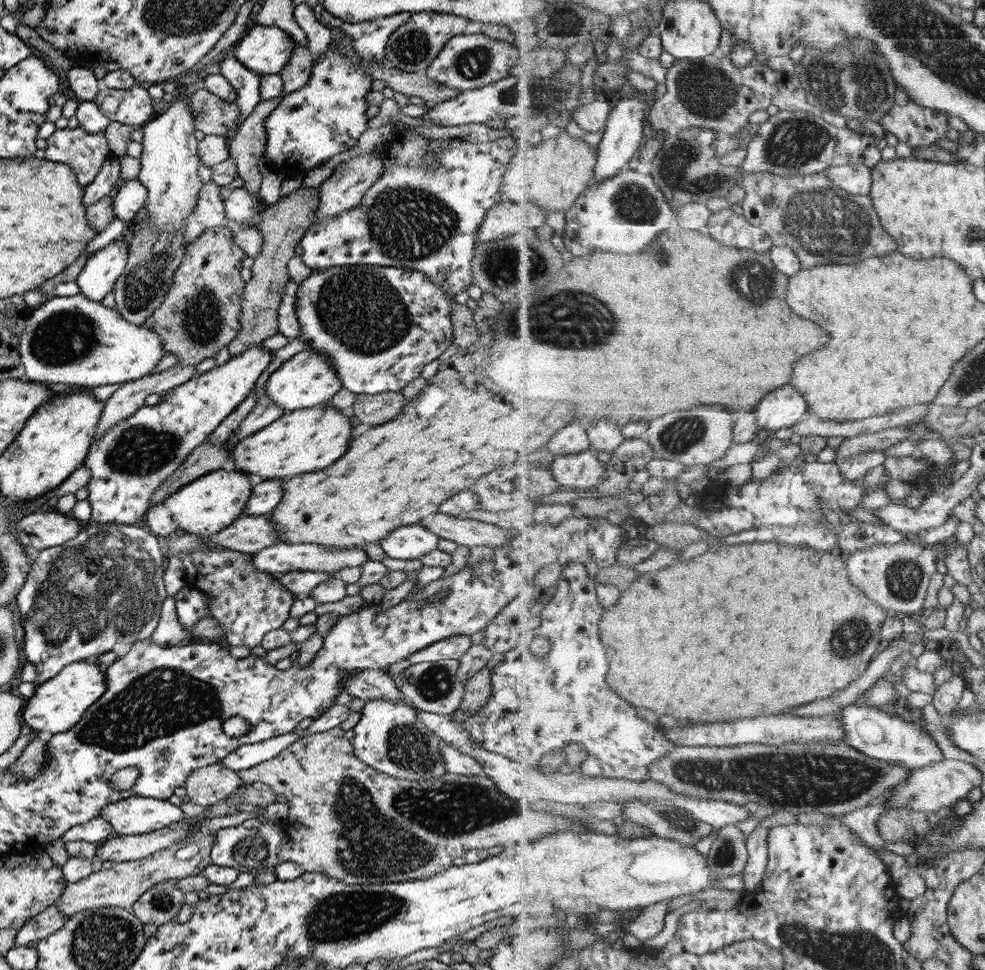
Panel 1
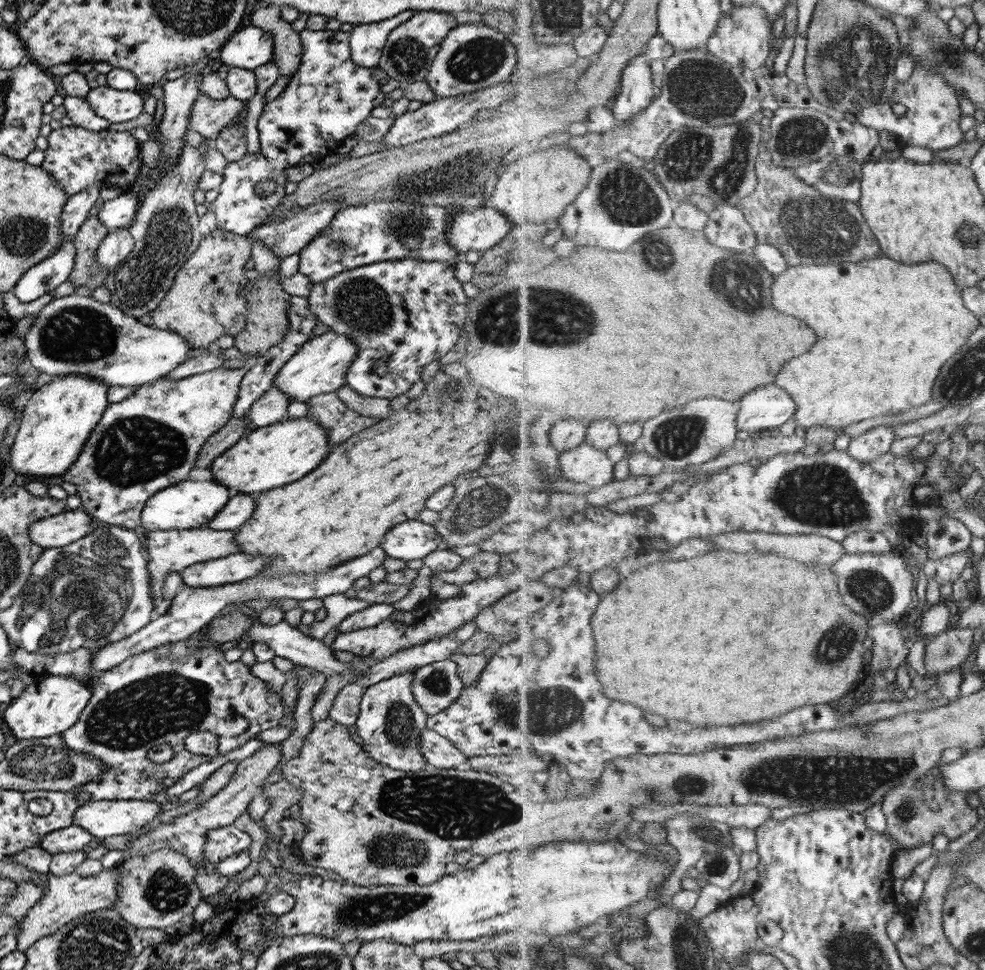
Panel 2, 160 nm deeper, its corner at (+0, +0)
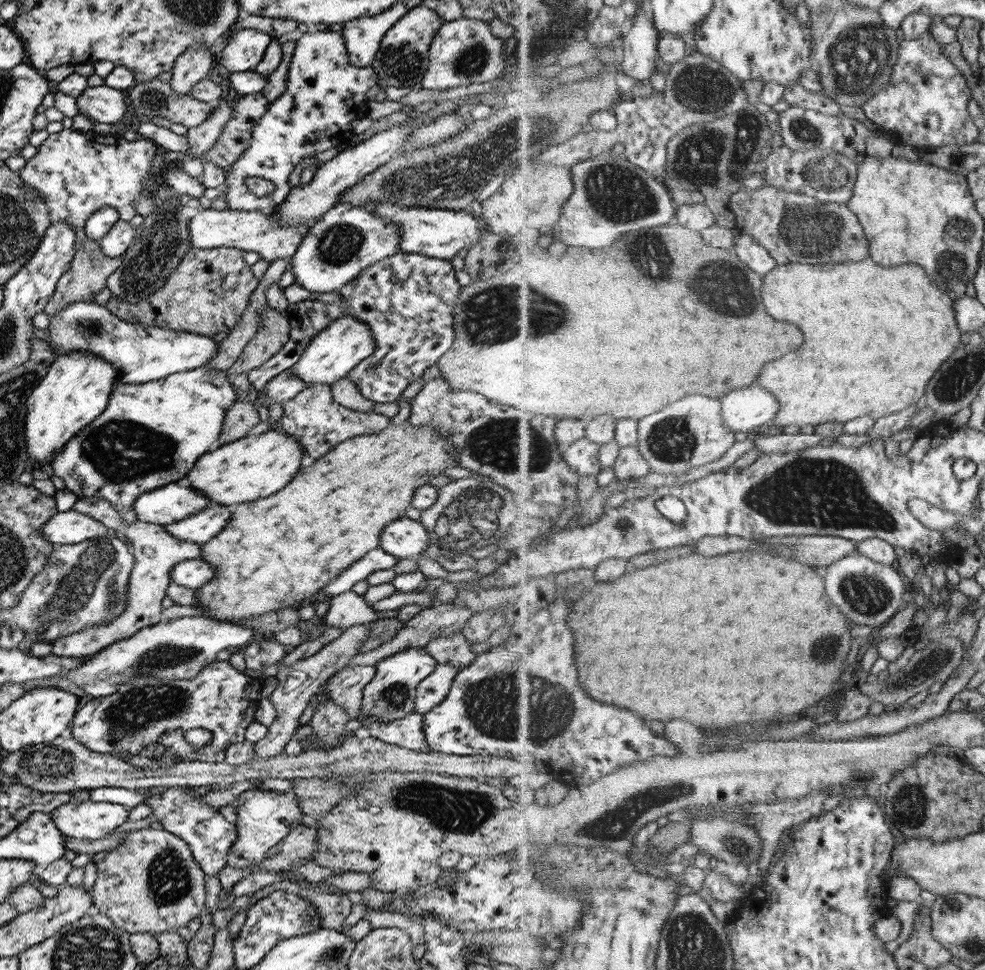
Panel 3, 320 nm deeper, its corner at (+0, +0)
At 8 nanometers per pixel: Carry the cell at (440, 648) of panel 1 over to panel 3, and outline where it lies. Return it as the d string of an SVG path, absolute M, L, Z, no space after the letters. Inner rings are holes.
M344 665L333 676L323 682L323 689L329 699L350 713L349 720L356 720L362 702L362 691L375 676L374 666Z

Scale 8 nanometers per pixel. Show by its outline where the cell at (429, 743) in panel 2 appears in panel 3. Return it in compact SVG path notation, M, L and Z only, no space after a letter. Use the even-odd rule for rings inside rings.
M361 707L357 723L369 732L369 737L375 738L385 744L405 748L405 750L417 750L417 752L431 752L431 749L423 741L423 716L421 714L407 714L405 718L393 720L393 722L375 722L365 719Z

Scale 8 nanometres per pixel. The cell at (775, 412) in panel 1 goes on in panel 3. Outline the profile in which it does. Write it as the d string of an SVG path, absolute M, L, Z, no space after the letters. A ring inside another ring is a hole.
M759 384L731 390L721 404L724 423L734 433L745 432L750 436L755 435L757 428L769 422L773 424L780 409L775 395Z

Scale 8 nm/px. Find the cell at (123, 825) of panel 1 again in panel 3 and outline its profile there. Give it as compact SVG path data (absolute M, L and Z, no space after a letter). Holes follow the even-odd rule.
M67 799L65 804L60 804L53 812L51 812L50 820L53 822L57 831L62 836L71 836L80 838L81 840L95 840L101 838L104 834L108 834L115 828L127 822L129 810L121 804L111 804L110 802L93 802L83 801L78 803Z

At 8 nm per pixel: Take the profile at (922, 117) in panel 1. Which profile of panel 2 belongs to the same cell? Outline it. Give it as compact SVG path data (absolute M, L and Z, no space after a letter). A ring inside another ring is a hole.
M923 65L913 68L912 75L904 83L899 83L894 95L885 103L858 111L855 120L869 128L887 130L901 139L905 145L922 146L931 150L953 148L963 142L965 134L961 130L961 106L957 92L939 73L928 71ZM901 103L906 107L903 115L895 115L891 104Z

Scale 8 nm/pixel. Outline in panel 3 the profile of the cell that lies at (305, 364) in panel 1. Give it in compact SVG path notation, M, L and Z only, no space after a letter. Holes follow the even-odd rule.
M343 315L333 320L309 342L297 362L292 364L293 374L306 382L308 386L310 384L328 384L330 386L336 380L347 378L349 371L358 362L367 358L375 345L365 323L364 320L351 315Z

